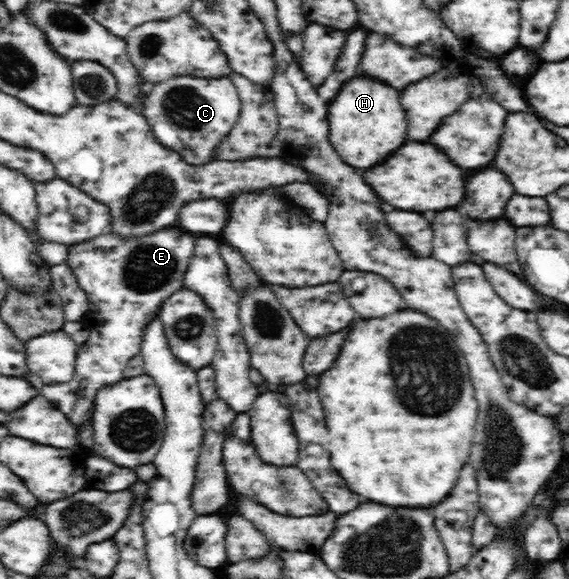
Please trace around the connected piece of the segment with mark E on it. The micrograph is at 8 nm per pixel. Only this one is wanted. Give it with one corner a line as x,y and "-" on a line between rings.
167,228
167,232
159,230
140,236
120,236
109,230
94,239
69,246
66,262
90,302
82,322
90,336
79,346
71,382
44,385
41,396
57,410
65,412
77,428
85,420
92,420
97,391
124,379
123,370
133,356
140,355
143,332
159,314
163,301
185,288
184,276
194,255
195,243
195,236
189,232

